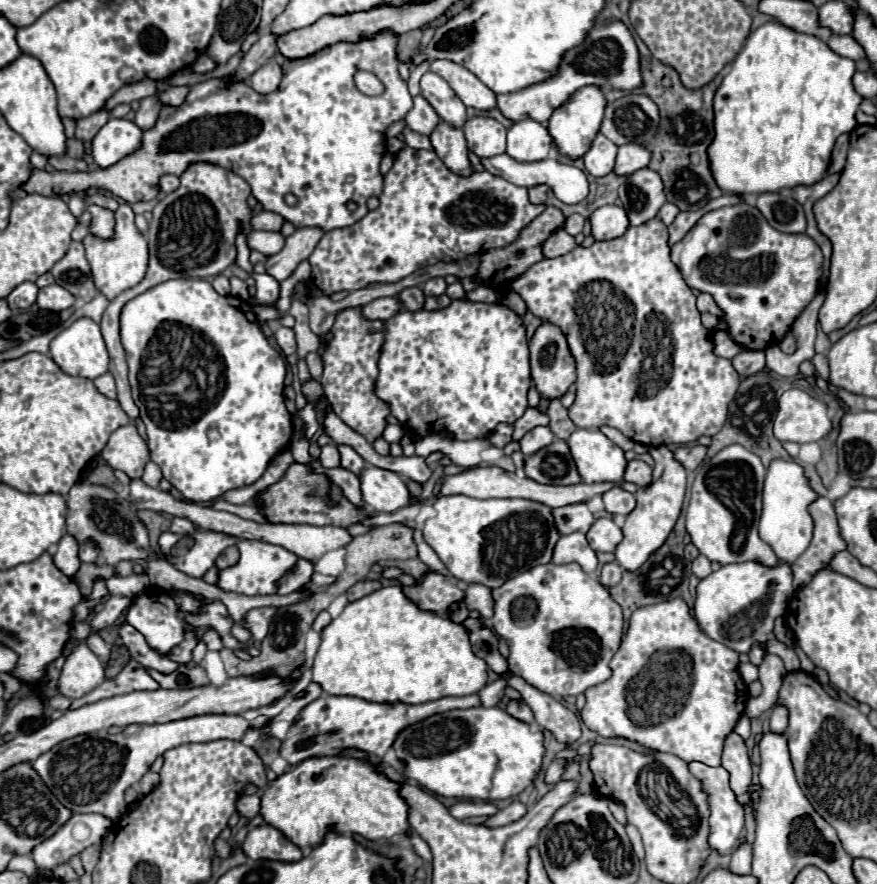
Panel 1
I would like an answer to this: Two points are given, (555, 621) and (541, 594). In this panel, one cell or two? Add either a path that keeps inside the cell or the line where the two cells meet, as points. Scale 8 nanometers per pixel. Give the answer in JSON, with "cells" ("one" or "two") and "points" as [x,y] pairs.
{"cells":"one","points":[[552,603]]}

